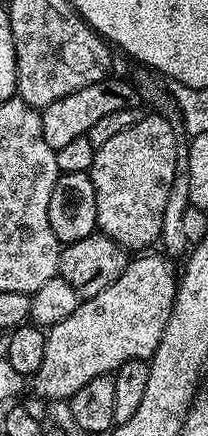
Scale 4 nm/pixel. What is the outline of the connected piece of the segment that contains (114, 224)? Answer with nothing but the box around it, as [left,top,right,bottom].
[89,116,179,251]

